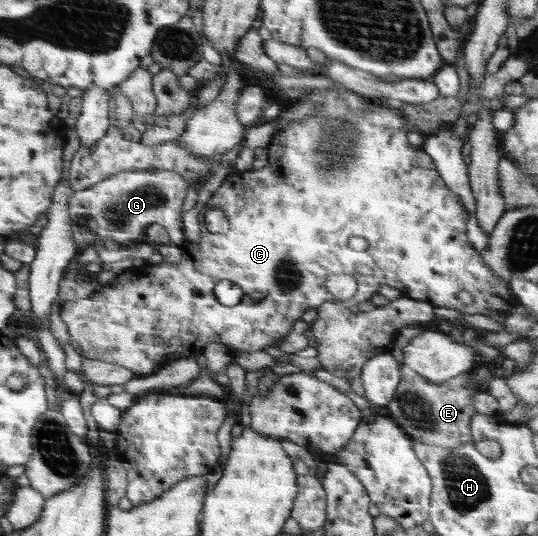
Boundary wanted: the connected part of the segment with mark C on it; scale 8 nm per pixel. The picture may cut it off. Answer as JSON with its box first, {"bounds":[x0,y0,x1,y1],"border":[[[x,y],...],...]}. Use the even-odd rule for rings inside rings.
{"bounds":[61,92,520,376],"border":[[[334,92],[331,96],[326,97],[320,107],[316,109],[316,113],[308,119],[304,119],[302,123],[290,123],[286,129],[275,132],[267,146],[268,164],[258,170],[244,170],[243,172],[234,171],[228,173],[223,179],[222,185],[218,187],[211,195],[204,196],[201,201],[202,213],[199,214],[200,225],[200,240],[192,243],[184,240],[178,245],[182,260],[180,262],[170,262],[166,260],[160,264],[133,265],[131,268],[125,269],[120,273],[113,282],[103,286],[103,290],[95,292],[87,299],[66,301],[62,303],[61,317],[67,324],[70,340],[74,349],[82,356],[89,360],[103,360],[108,364],[116,363],[119,367],[124,367],[126,370],[134,371],[138,376],[148,376],[157,373],[166,364],[169,363],[170,357],[180,356],[183,358],[193,358],[200,356],[208,343],[221,343],[228,348],[230,355],[234,357],[237,352],[254,353],[264,351],[268,347],[276,346],[286,335],[292,332],[292,326],[296,321],[302,319],[306,311],[311,309],[316,310],[323,306],[326,302],[337,301],[335,297],[327,291],[324,283],[328,275],[332,273],[344,275],[352,275],[358,282],[356,294],[346,305],[357,306],[358,303],[366,302],[380,290],[380,285],[386,283],[398,289],[403,296],[417,301],[428,302],[431,305],[444,308],[452,308],[461,313],[469,315],[486,315],[492,314],[493,317],[503,318],[511,309],[520,305],[517,302],[516,295],[506,288],[497,278],[494,278],[494,271],[484,263],[482,255],[478,250],[475,250],[468,237],[466,237],[466,207],[462,203],[460,197],[446,187],[445,181],[438,173],[437,165],[433,159],[423,150],[422,147],[414,147],[408,141],[409,127],[396,109],[388,109],[379,104],[366,104],[366,109],[363,112],[356,113],[351,107]],[[218,207],[224,211],[230,223],[230,229],[220,233],[210,233],[204,225],[203,213],[210,208]],[[350,236],[362,236],[368,242],[368,248],[364,251],[356,251],[350,249],[348,239]],[[358,265],[368,265],[372,268],[372,275],[362,275],[356,270]],[[220,281],[230,281],[236,283],[243,290],[244,298],[240,303],[233,307],[222,306],[217,303],[213,290],[216,283]],[[467,291],[472,295],[472,303],[466,305],[458,299],[458,293]],[[260,293],[260,301],[253,301],[250,295]]]}

